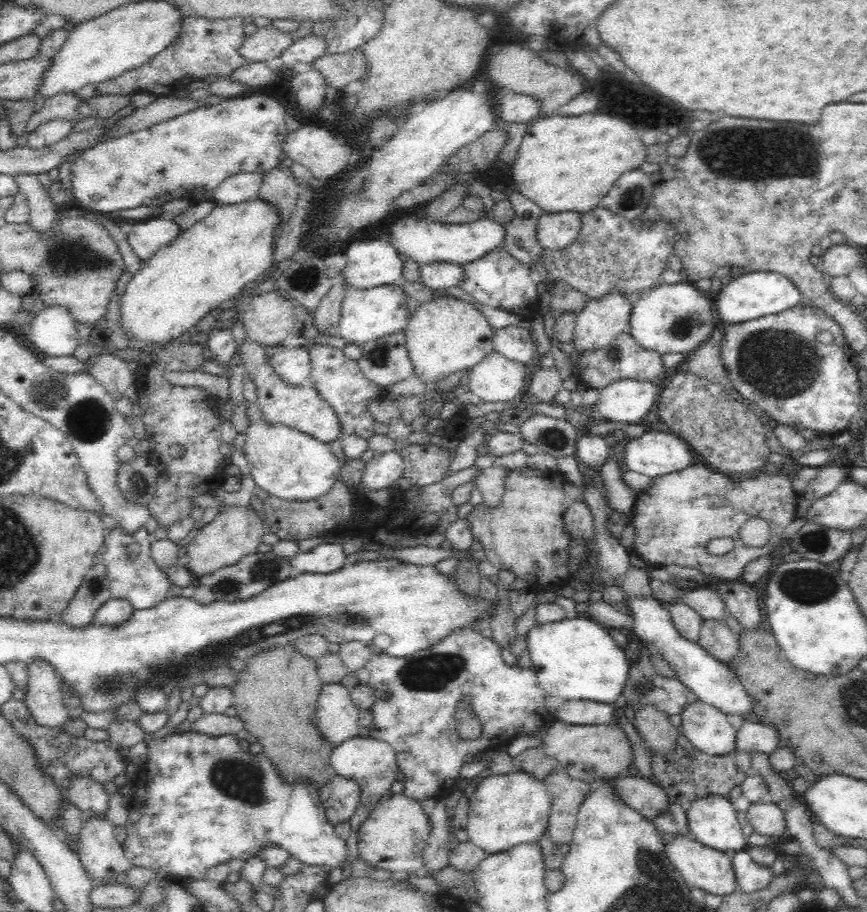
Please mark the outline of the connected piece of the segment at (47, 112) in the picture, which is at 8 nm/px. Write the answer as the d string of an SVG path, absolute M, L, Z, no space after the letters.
M75 94L52 96L50 100L45 100L44 106L28 120L26 132L33 132L38 126L52 122L52 120L63 120L63 122L66 120L73 125L82 121L83 114L79 111L81 103L84 103L84 100Z

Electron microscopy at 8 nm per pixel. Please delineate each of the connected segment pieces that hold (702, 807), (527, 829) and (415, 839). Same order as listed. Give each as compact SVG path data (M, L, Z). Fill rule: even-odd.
M710 795L691 802L686 810L687 825L690 829L690 838L702 843L705 847L713 848L718 852L732 855L736 851L746 849L746 838L738 822L736 811L727 795Z
M524 771L488 775L481 779L469 799L466 831L469 841L487 855L497 854L519 844L536 843L547 832L552 797L545 782Z
M388 794L380 799L359 829L359 858L371 867L394 872L420 874L424 871L424 850L432 832L428 815L420 802L404 794Z

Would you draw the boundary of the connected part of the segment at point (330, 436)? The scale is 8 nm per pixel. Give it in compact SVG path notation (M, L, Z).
M247 340L242 344L240 354L248 378L253 381L257 394L258 415L268 425L286 425L296 429L313 439L323 443L332 442L341 435L340 423L334 409L318 395L318 391L306 380L302 386L289 386L285 384L271 367L269 357L264 352L264 346Z

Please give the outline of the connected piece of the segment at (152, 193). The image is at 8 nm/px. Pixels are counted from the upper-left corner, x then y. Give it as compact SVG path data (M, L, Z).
M252 94L246 98L241 95L236 98L223 100L218 105L211 105L206 108L199 107L186 114L181 114L181 116L176 116L174 119L158 122L158 124L150 126L148 130L132 132L132 134L122 136L122 138L116 138L116 140L108 140L108 142L96 144L94 148L86 149L86 152L84 152L84 154L74 162L74 166L72 166L73 192L71 196L74 200L80 202L84 208L107 215L111 215L117 210L136 208L137 206L162 206L162 204L168 202L172 198L192 198L192 200L196 200L196 202L212 201L216 188L219 187L219 184L224 183L224 180L227 180L229 177L239 173L250 172L266 174L268 171L271 171L279 165L279 162L283 158L282 144L284 144L285 137L289 134L285 126L285 118L286 108L284 108L276 98Z

